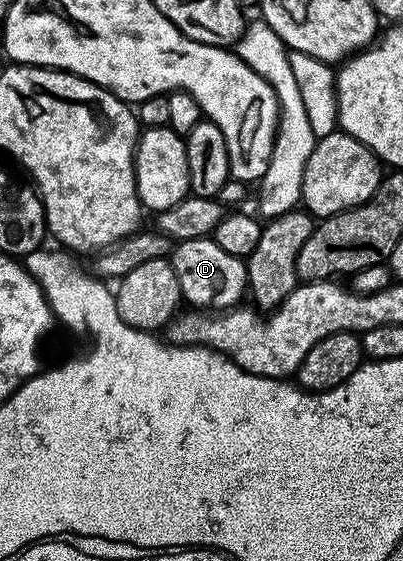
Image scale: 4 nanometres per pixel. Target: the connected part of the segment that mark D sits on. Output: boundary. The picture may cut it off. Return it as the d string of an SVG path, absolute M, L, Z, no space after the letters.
M212 237L183 240L176 243L171 250L171 261L175 276L179 280L182 299L190 307L200 308L206 312L228 310L240 303L247 294L248 272L242 259L223 252Z

